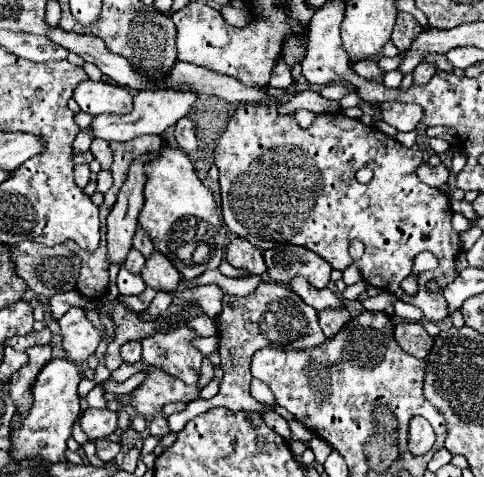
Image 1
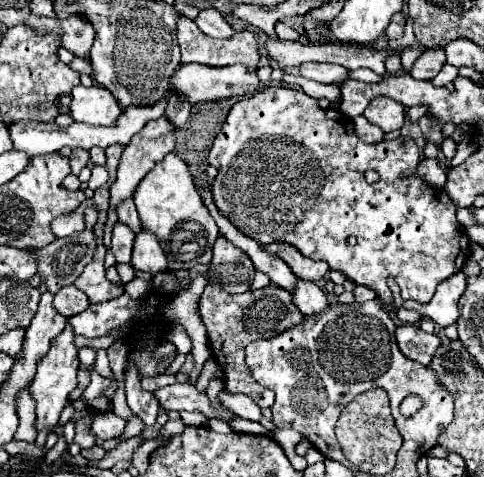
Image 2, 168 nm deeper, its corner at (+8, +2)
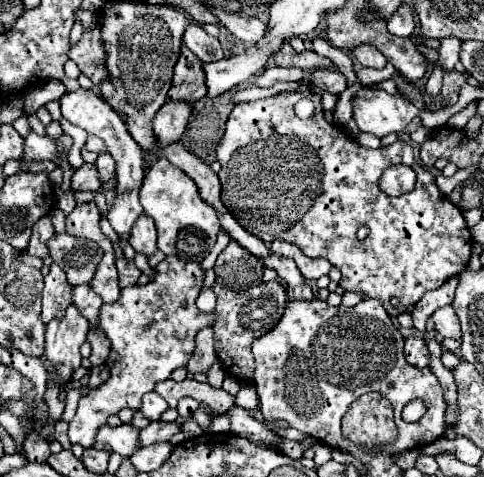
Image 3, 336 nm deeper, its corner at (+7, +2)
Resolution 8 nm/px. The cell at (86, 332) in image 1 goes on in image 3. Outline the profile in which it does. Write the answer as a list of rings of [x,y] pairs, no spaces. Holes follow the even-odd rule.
[[[169,255],[159,263],[155,277],[147,285],[129,285],[121,289],[115,303],[101,307],[99,323],[111,341],[106,365],[113,379],[107,379],[79,399],[77,413],[69,423],[71,443],[93,447],[97,431],[111,415],[117,415],[123,407],[137,411],[145,393],[153,391],[159,381],[169,379],[175,369],[187,367],[195,349],[195,335],[215,323],[215,313],[203,313],[195,305],[203,287],[203,277],[205,271],[199,263]]]

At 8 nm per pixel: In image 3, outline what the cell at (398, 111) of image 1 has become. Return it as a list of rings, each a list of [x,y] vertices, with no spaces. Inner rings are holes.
[[[359,89],[353,99],[353,119],[363,133],[385,137],[403,131],[419,109],[403,95],[389,95],[381,89]]]

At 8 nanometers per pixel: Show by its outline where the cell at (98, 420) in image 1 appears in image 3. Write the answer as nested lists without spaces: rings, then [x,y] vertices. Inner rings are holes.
[[[119,425],[119,427],[101,427],[97,433],[97,441],[109,445],[121,457],[131,457],[139,449],[139,429],[133,425]]]

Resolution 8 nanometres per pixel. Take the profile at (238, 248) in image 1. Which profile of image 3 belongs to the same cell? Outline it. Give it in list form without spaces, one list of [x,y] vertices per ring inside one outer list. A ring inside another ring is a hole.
[[[231,241],[215,263],[217,283],[231,291],[245,291],[259,285],[263,279],[263,263],[243,249],[237,241]]]

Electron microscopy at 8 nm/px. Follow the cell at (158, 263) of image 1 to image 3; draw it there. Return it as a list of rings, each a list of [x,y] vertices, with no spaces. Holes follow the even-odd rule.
[[[141,213],[137,217],[137,221],[133,223],[133,229],[131,229],[129,243],[135,251],[139,251],[143,255],[153,255],[153,251],[157,251],[157,231],[155,231],[155,223],[149,215]]]

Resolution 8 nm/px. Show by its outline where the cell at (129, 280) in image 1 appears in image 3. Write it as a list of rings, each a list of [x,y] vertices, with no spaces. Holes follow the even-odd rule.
[[[121,257],[121,259],[115,261],[115,265],[117,265],[117,271],[119,271],[119,287],[121,289],[127,287],[127,285],[135,285],[137,283],[141,271],[135,267],[133,261],[127,261],[125,257]]]

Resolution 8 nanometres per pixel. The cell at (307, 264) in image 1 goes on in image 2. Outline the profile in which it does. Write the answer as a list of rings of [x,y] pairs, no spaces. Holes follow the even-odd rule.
[[[270,243],[270,245],[264,245],[264,251],[278,255],[304,281],[318,283],[328,271],[328,265],[324,261],[312,261],[312,259],[304,257],[296,247],[288,245],[288,243]]]

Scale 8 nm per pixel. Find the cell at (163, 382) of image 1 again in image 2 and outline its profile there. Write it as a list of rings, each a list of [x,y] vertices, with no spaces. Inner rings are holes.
[[[190,381],[166,385],[162,389],[156,389],[152,395],[156,397],[156,401],[166,411],[200,411],[210,419],[212,417],[218,417],[218,419],[224,419],[224,421],[232,419],[232,413],[226,407],[214,409],[210,405],[208,395],[200,393]]]

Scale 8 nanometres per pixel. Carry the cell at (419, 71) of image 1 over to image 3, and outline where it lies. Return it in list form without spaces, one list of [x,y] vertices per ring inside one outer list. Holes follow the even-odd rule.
[[[445,37],[439,47],[439,63],[443,69],[453,69],[455,63],[459,61],[459,51],[461,51],[461,39],[457,37]]]

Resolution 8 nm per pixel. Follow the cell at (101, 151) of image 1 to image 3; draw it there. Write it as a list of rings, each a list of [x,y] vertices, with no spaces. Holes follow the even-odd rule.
[[[101,153],[99,159],[95,161],[95,167],[97,167],[97,175],[101,183],[111,181],[111,177],[115,177],[115,159],[111,155]]]

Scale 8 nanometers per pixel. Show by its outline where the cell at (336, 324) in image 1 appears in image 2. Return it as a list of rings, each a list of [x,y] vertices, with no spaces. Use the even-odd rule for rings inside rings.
[[[300,281],[300,287],[296,287],[296,295],[292,301],[296,303],[304,317],[318,317],[330,307],[328,297],[320,287],[304,281]]]

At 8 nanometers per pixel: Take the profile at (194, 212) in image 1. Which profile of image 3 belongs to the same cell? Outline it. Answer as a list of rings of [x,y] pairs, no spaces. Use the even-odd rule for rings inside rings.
[[[155,159],[145,173],[139,195],[145,213],[153,217],[157,225],[157,247],[165,255],[177,255],[181,259],[191,259],[197,263],[207,257],[207,253],[215,245],[215,237],[221,225],[213,207],[209,207],[201,199],[199,189],[189,175],[171,165],[167,159]]]

